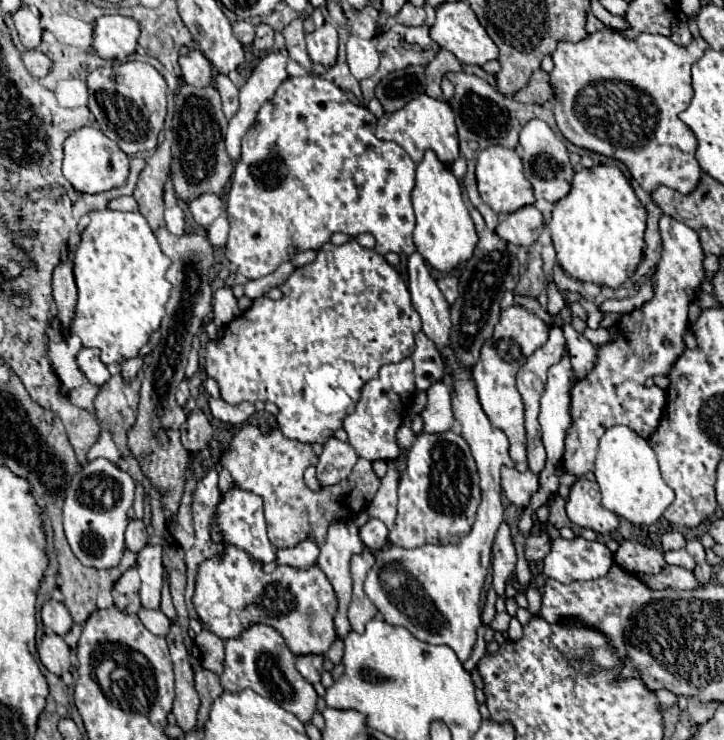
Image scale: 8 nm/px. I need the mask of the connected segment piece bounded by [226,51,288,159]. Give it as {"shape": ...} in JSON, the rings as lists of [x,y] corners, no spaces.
{"shape":[[[282,51],[266,53],[252,71],[246,85],[240,89],[240,109],[234,115],[234,119],[230,119],[226,133],[226,151],[232,159],[240,157],[240,141],[250,129],[250,123],[254,123],[258,107],[262,107],[266,99],[272,99],[278,85],[288,77],[286,63],[288,63],[286,53]]]}

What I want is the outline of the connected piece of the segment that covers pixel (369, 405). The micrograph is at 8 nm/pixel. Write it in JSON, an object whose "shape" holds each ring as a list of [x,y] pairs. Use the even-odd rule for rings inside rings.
{"shape":[[[410,357],[402,359],[400,363],[384,365],[380,377],[368,381],[362,387],[360,401],[354,413],[350,413],[344,419],[344,431],[348,433],[348,441],[358,453],[358,457],[364,457],[368,461],[376,461],[376,459],[390,461],[400,455],[400,449],[396,445],[396,431],[402,421],[402,411],[408,407],[414,393],[416,393],[416,385],[414,385],[414,371],[412,371]]]}

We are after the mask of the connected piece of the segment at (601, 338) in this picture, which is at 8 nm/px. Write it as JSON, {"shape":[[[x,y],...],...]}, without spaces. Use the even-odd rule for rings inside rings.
{"shape":[[[598,327],[597,329],[586,328],[583,335],[596,346],[610,340],[610,333],[608,333],[606,328],[602,327]]]}

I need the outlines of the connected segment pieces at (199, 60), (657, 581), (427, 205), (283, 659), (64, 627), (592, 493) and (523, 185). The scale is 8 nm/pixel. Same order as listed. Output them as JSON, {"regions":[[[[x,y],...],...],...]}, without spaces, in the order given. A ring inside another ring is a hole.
{"regions":[[[[190,49],[186,55],[178,59],[178,63],[182,69],[182,77],[188,85],[206,87],[212,83],[212,75],[214,75],[212,65],[198,49]]],[[[666,565],[658,575],[638,575],[642,583],[646,583],[650,589],[696,589],[700,583],[696,581],[692,571],[686,571],[684,567],[676,565]]],[[[426,151],[416,169],[416,187],[412,191],[412,205],[416,215],[414,245],[416,251],[438,271],[450,271],[460,261],[466,261],[476,243],[476,231],[470,211],[462,199],[462,185],[452,171],[436,157],[434,151]]],[[[250,623],[238,637],[226,639],[226,663],[224,673],[220,675],[220,683],[224,691],[242,691],[242,689],[254,689],[258,695],[276,701],[286,711],[294,713],[302,723],[312,719],[312,713],[316,709],[318,693],[302,675],[298,675],[298,669],[294,667],[296,655],[286,647],[286,641],[282,635],[278,635],[278,629],[262,623]]],[[[54,599],[46,601],[42,605],[42,621],[46,627],[50,627],[60,637],[64,637],[72,629],[72,623],[74,623],[66,605],[60,601],[54,601]]],[[[580,477],[566,501],[566,513],[578,527],[590,527],[596,533],[612,533],[618,527],[618,515],[604,509],[600,503],[600,489],[596,481]]],[[[494,145],[480,151],[476,161],[476,179],[482,201],[488,203],[496,213],[514,213],[526,205],[534,205],[534,193],[530,181],[524,177],[522,159],[514,149]]]]}

